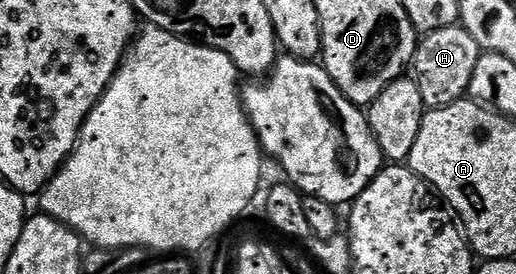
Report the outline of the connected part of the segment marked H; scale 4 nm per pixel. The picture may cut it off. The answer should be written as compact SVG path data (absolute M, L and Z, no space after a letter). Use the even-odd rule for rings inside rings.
M460 24L441 27L441 31L433 31L426 34L416 44L413 62L413 76L417 87L421 87L421 99L423 100L424 110L449 107L453 103L464 100L471 92L473 71L477 68L477 59L480 55L481 50L477 39L473 39L473 35L469 35L469 31L465 31Z

